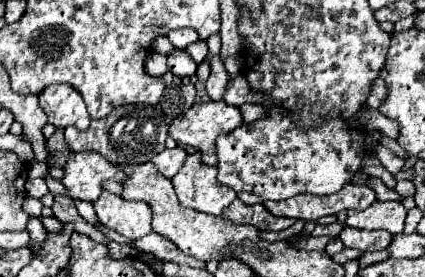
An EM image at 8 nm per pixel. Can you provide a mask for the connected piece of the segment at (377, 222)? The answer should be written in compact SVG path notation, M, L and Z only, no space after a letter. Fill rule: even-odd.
M375 201L363 211L347 211L345 225L355 229L385 229L391 235L403 233L407 209L397 201Z

